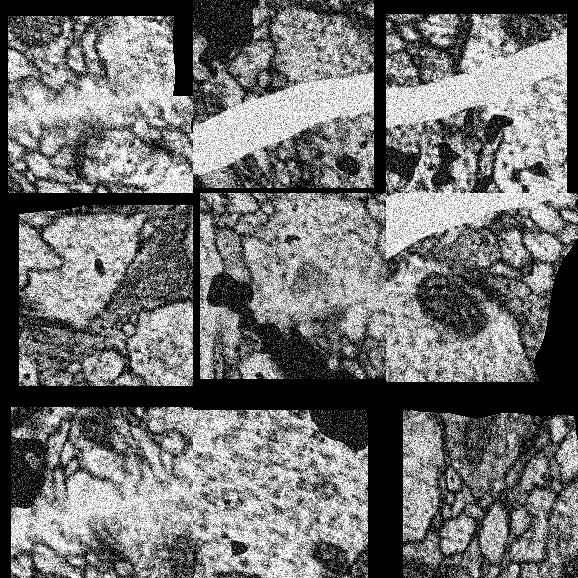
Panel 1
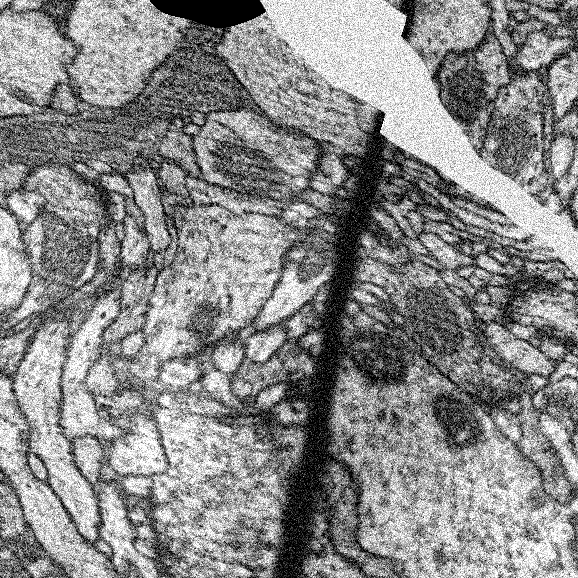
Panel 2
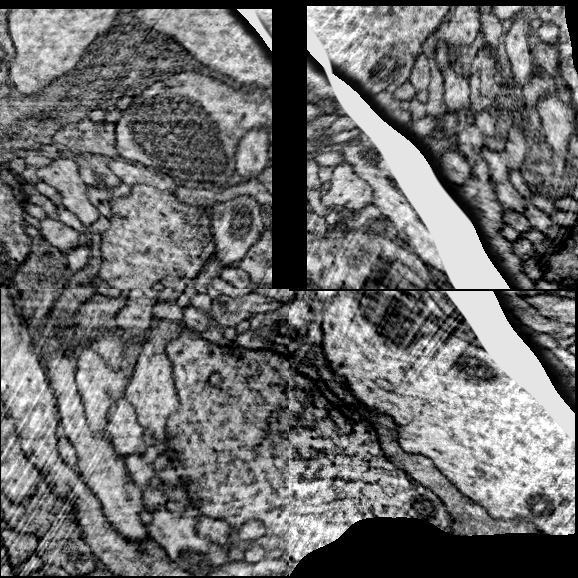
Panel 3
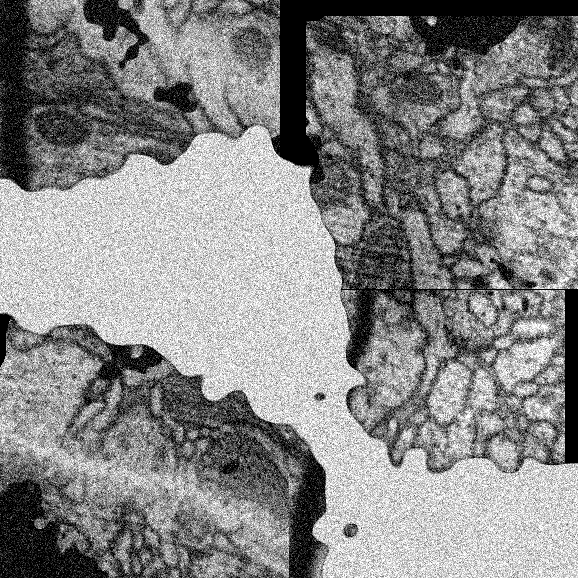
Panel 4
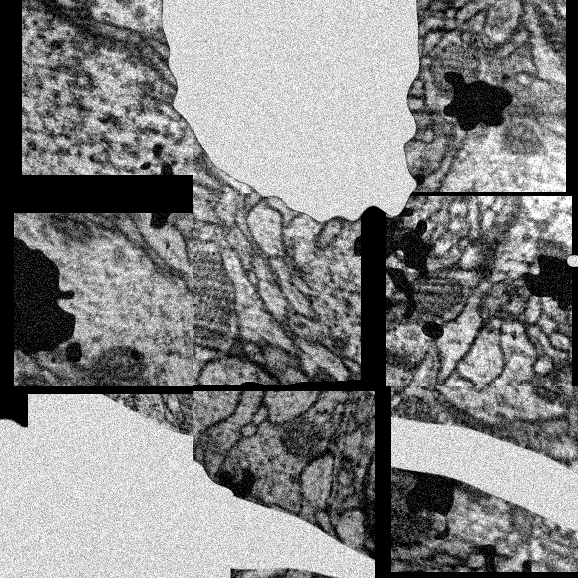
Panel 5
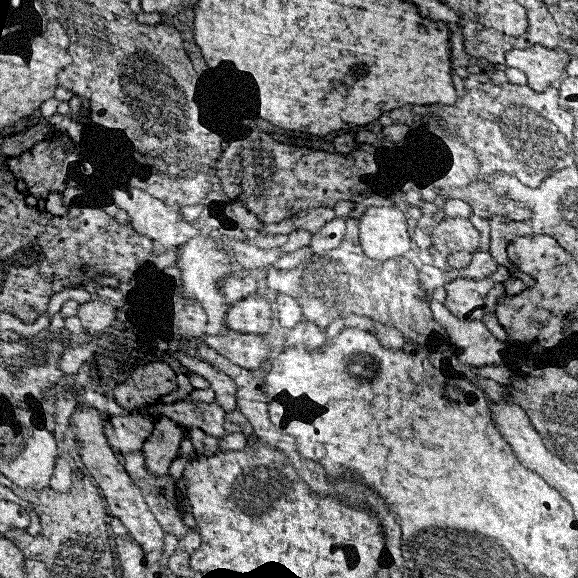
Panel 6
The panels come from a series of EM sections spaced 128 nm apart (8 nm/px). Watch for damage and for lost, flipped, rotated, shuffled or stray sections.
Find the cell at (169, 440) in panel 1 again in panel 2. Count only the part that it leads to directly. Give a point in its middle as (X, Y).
(428, 213)

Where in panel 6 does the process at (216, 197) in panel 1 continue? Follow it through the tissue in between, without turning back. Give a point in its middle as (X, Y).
(97, 316)

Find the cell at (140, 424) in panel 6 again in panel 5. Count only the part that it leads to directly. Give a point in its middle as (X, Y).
(266, 225)

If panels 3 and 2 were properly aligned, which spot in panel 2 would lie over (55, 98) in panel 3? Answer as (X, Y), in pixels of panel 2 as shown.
(130, 103)

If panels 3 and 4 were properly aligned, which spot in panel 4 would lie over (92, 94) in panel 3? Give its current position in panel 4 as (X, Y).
(182, 415)

